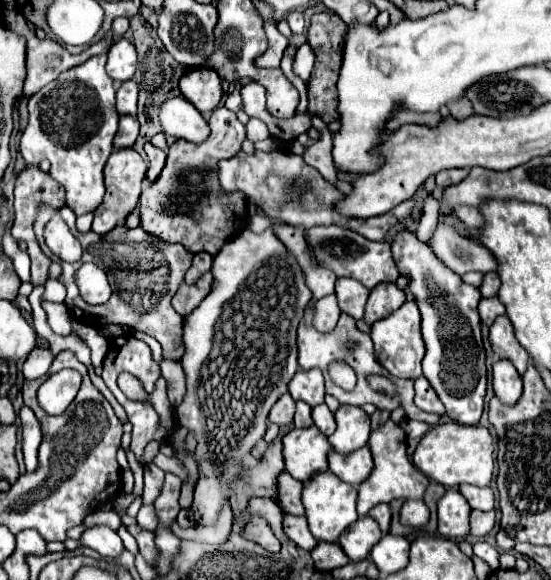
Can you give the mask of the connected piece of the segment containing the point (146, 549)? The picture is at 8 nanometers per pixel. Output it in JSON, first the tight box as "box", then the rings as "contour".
{"box":[127,524,157,564],"contour":[[[135,524],[135,526],[129,526],[127,530],[129,530],[131,536],[137,540],[139,552],[143,554],[143,558],[147,560],[147,564],[153,564],[153,562],[155,562],[155,556],[157,556],[157,552],[155,552],[155,542],[153,542],[153,538],[155,538],[153,532],[147,532],[147,530],[139,528],[137,524]]]}

